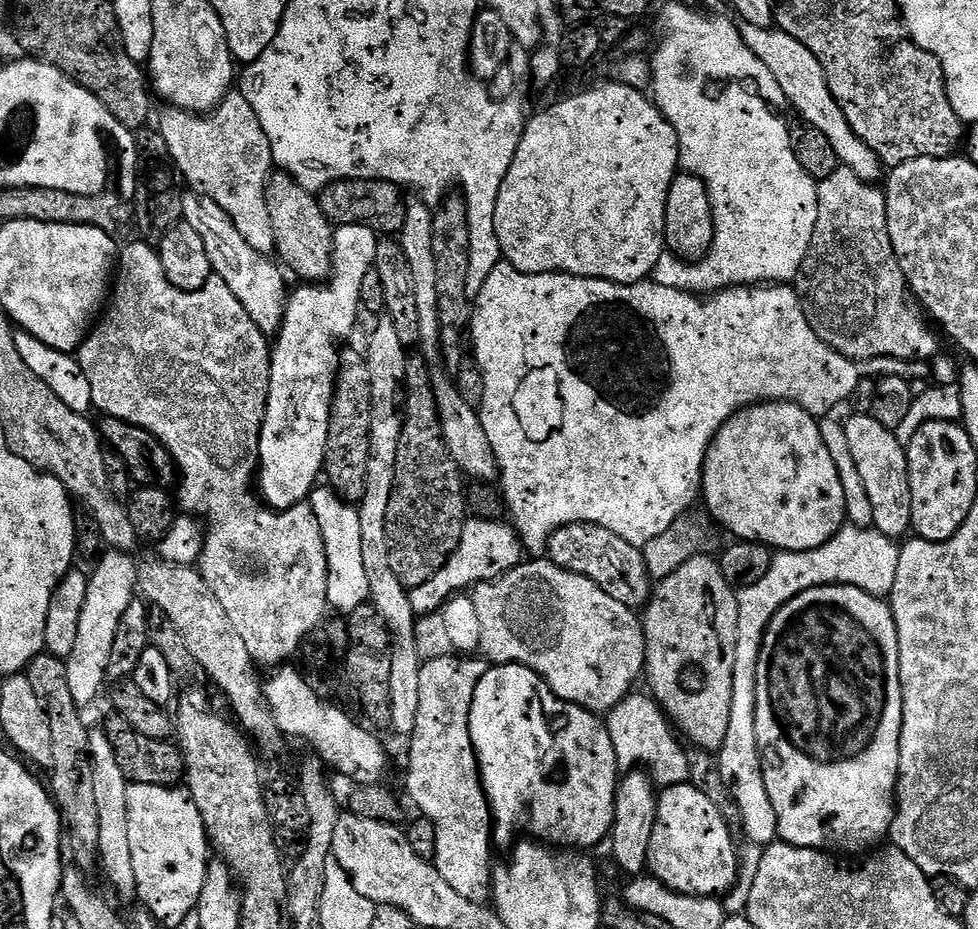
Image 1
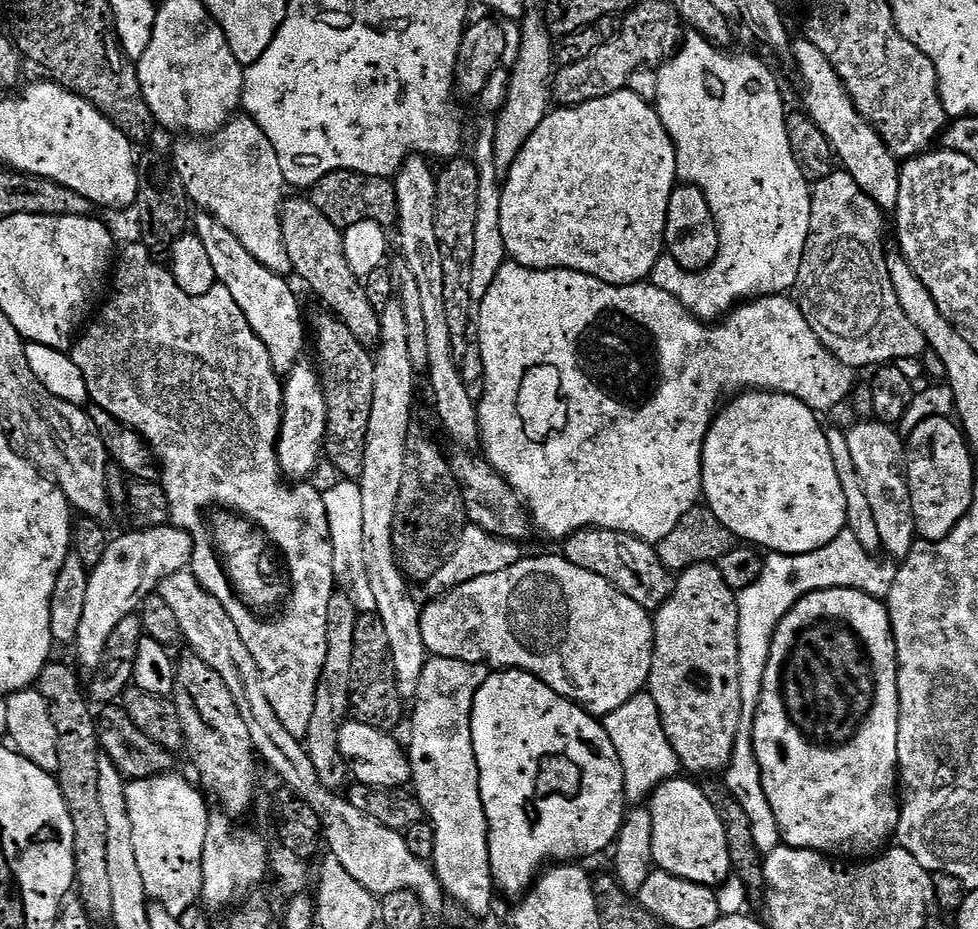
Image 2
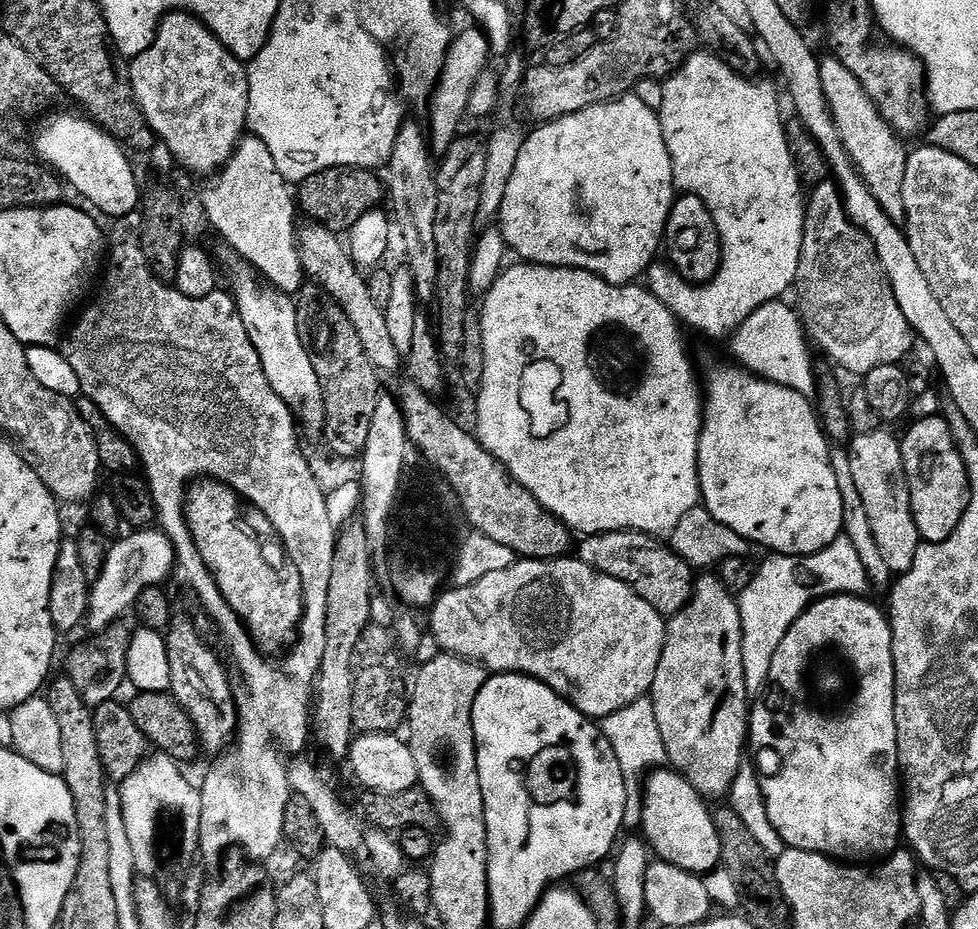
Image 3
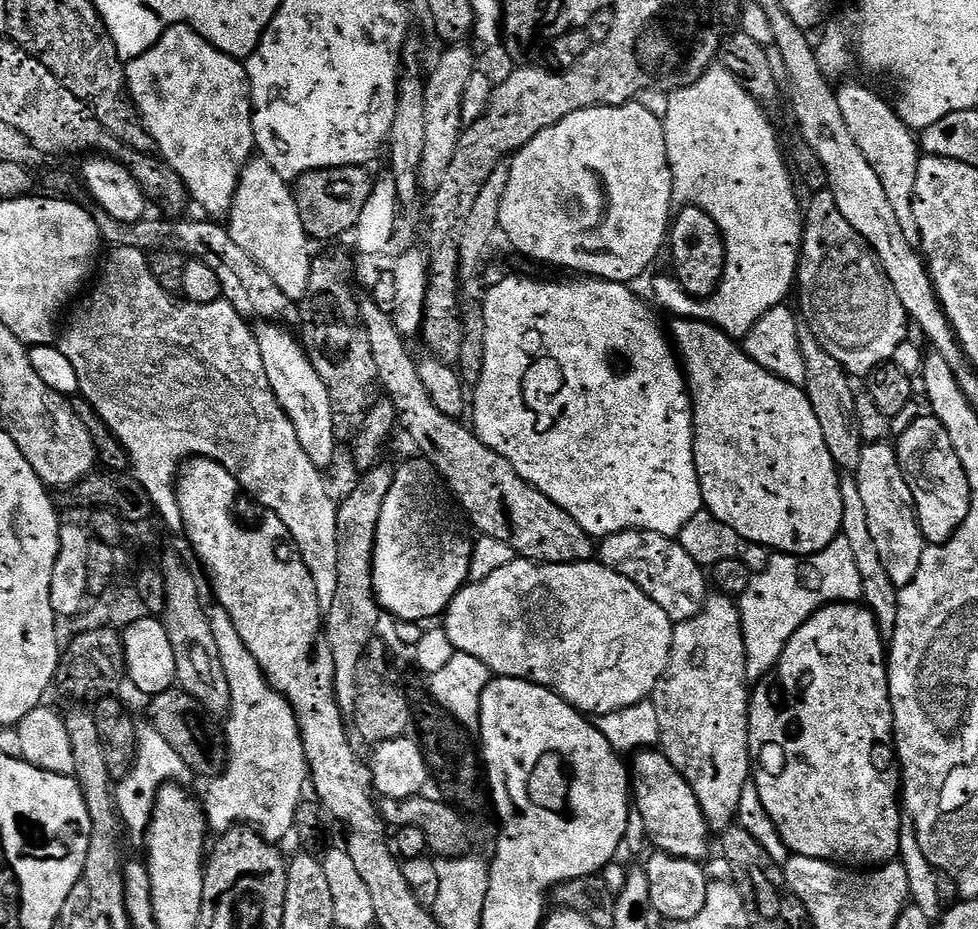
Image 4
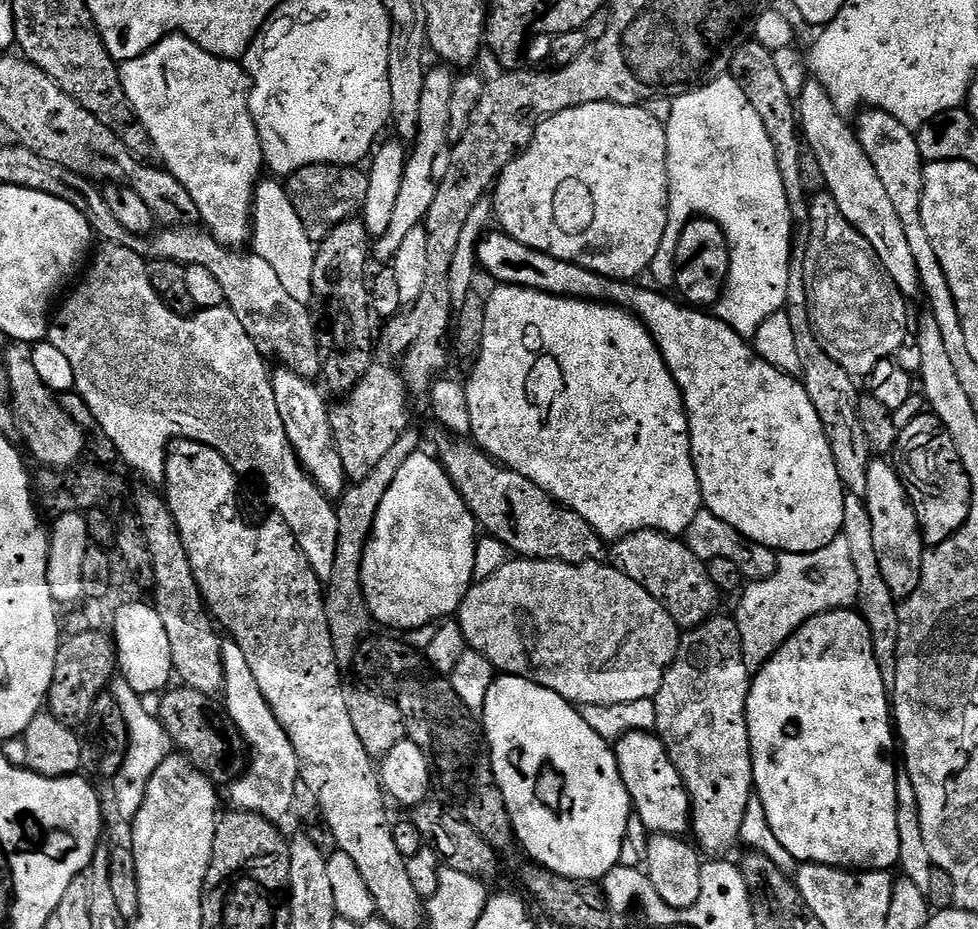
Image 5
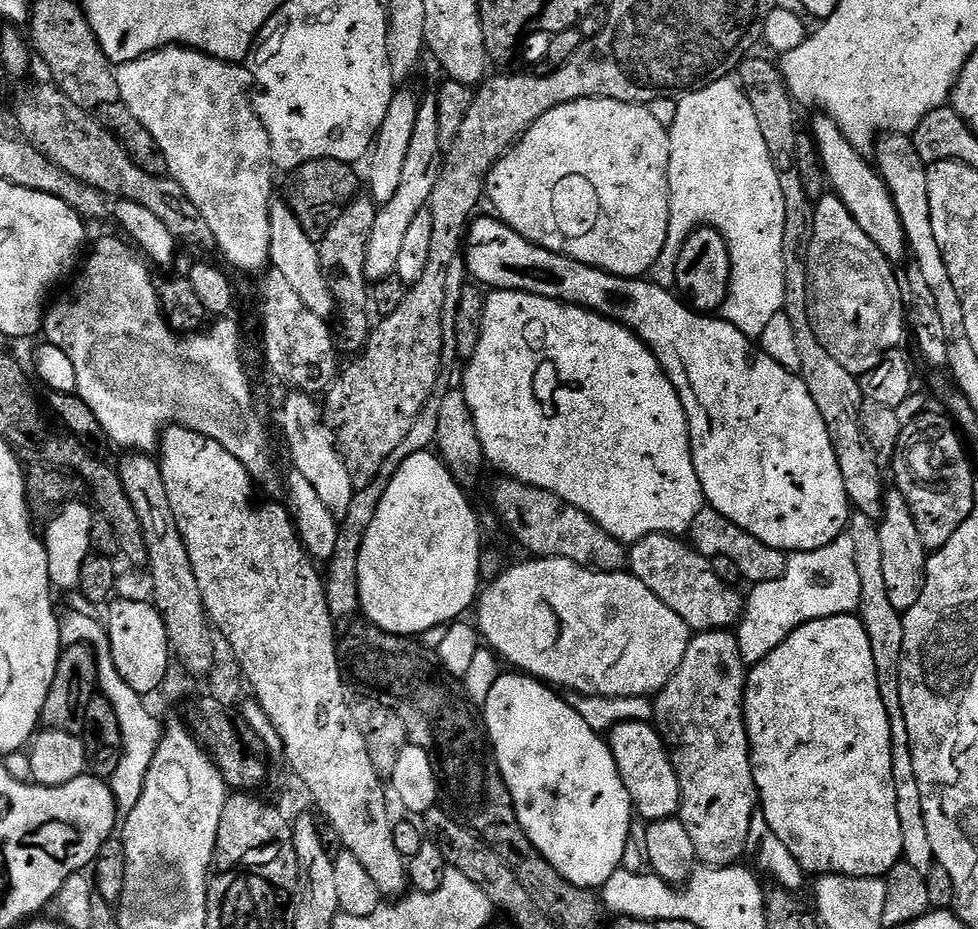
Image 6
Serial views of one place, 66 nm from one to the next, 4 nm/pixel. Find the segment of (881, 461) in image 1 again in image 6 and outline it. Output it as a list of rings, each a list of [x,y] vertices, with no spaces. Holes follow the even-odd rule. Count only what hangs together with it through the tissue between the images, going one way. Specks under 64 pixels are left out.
[[[892,490],[885,495],[884,511],[878,517],[878,523],[882,542],[882,571],[886,578],[890,606],[903,614],[918,603],[918,598],[922,598],[930,553],[922,546],[918,526],[914,526],[914,514],[910,514],[910,506],[906,506],[906,498],[902,498],[900,492]]]

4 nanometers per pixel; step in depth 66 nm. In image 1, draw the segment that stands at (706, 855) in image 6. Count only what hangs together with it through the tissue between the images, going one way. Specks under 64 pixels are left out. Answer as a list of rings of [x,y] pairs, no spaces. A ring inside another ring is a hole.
[[[699,556],[698,558],[690,558],[690,562],[678,566],[678,570],[674,570],[674,574],[670,574],[664,580],[659,581],[659,583],[655,585],[654,591],[642,612],[645,647],[644,672],[646,673],[646,680],[648,676],[649,686],[652,687],[653,693],[651,692],[651,695],[654,697],[655,703],[660,705],[664,715],[667,716],[669,721],[674,725],[675,731],[679,733],[691,747],[701,748],[713,754],[720,751],[730,725],[731,696],[734,692],[734,654],[736,639],[738,638],[737,595],[737,589],[730,587],[726,582],[726,578],[722,578],[722,570],[720,569],[719,563],[717,563],[712,556]]]

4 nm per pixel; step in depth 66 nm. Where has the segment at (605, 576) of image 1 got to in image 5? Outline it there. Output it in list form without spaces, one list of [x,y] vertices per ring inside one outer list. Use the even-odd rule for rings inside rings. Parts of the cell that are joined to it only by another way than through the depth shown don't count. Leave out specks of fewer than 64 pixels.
[[[645,530],[615,541],[611,548],[611,563],[638,582],[642,590],[650,593],[668,611],[670,618],[674,618],[680,629],[691,630],[705,624],[719,609],[716,607],[722,600],[722,594],[714,582],[710,582],[707,563],[699,560],[683,539],[666,532]]]

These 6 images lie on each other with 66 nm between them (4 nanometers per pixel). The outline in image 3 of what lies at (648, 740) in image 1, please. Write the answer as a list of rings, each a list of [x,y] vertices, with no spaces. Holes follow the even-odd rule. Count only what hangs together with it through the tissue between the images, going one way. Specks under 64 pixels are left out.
[[[651,699],[635,700],[622,710],[603,717],[599,721],[600,731],[604,733],[606,742],[614,750],[614,758],[622,766],[622,774],[626,782],[626,810],[624,811],[624,828],[639,829],[644,809],[644,793],[642,785],[653,770],[660,770],[668,764],[666,745],[662,743],[662,733],[658,730],[658,718],[654,715]]]

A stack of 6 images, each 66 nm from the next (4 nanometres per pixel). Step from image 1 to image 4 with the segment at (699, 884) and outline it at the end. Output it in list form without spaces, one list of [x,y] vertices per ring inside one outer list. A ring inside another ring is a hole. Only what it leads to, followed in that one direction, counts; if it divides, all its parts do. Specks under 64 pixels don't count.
[[[641,750],[631,760],[630,796],[635,812],[642,814],[642,831],[648,835],[649,842],[653,844],[651,847],[678,858],[703,861],[708,856],[710,829],[702,814],[702,806],[698,806],[698,798],[694,798],[694,790],[690,790],[686,778],[674,770],[659,750]]]

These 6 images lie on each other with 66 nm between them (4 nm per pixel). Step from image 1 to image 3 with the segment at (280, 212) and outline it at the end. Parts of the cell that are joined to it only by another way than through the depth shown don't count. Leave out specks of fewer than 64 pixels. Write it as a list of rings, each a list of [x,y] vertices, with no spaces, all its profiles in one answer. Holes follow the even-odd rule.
[[[308,222],[299,229],[298,239],[300,242],[300,257],[304,267],[305,277],[309,281],[315,282],[327,292],[346,310],[346,316],[350,322],[354,322],[354,330],[358,330],[358,338],[362,341],[362,346],[366,350],[366,358],[381,377],[388,378],[402,368],[402,353],[398,346],[394,346],[393,339],[390,338],[390,329],[386,326],[384,309],[370,298],[368,281],[365,273],[352,260],[351,251],[346,247],[339,235],[329,230],[326,226],[315,222]]]

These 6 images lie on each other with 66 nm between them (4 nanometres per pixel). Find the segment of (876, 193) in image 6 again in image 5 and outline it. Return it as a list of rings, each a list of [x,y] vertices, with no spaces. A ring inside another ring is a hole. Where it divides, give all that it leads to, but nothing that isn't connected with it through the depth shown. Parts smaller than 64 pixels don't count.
[[[812,78],[801,86],[798,93],[798,127],[802,133],[803,143],[818,158],[818,166],[822,166],[822,178],[827,195],[838,202],[838,210],[842,210],[842,218],[874,246],[874,254],[882,262],[886,274],[894,278],[894,286],[905,298],[919,297],[920,275],[914,262],[914,253],[906,238],[906,229],[902,227],[902,218],[898,218],[898,210],[894,210],[894,202],[886,194],[886,186],[882,186],[882,178],[878,178],[878,170],[874,170],[874,162],[862,150],[860,139],[856,137],[856,128],[848,125],[845,113],[834,106],[830,94],[821,86],[820,81]]]

